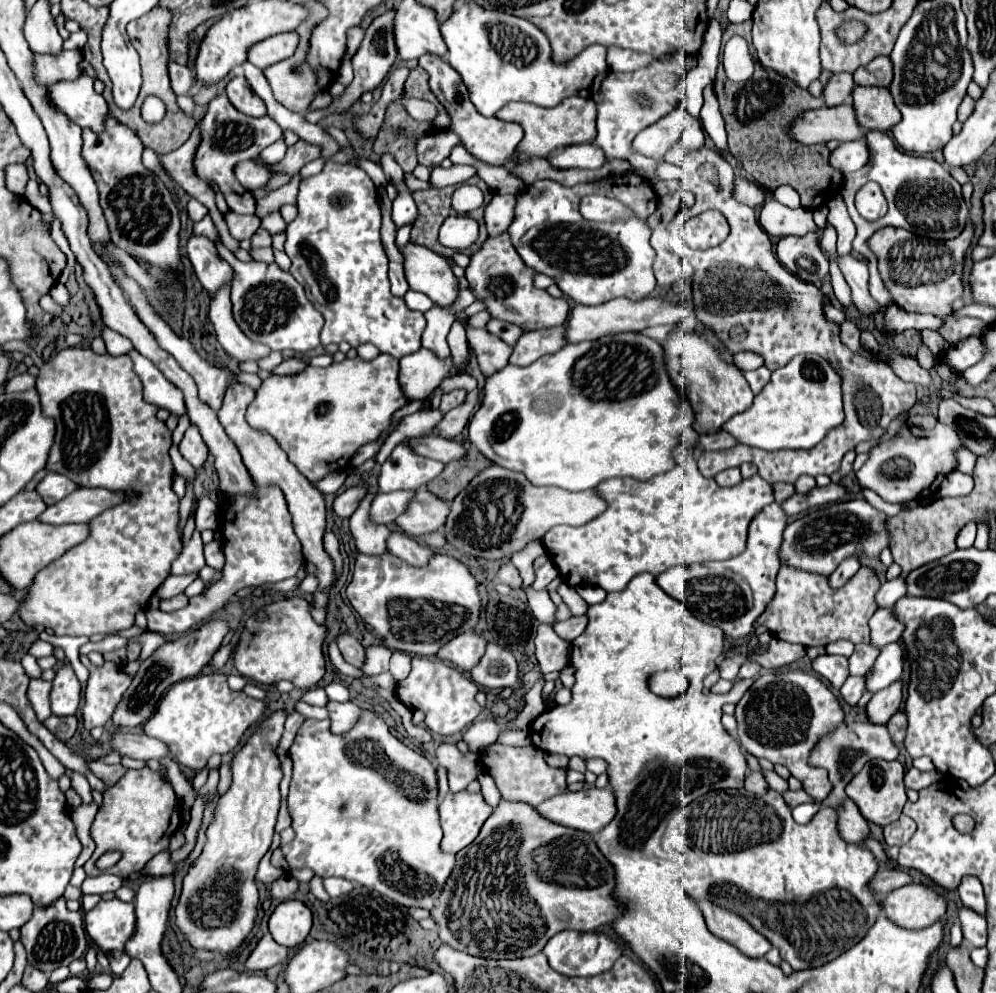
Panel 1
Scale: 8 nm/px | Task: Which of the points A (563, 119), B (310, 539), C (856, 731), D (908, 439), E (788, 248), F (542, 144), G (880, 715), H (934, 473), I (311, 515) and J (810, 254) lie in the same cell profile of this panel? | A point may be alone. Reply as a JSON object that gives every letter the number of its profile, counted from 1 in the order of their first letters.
{"A":1,"B":2,"C":3,"D":4,"E":5,"F":1,"G":6,"H":4,"I":2,"J":5}

